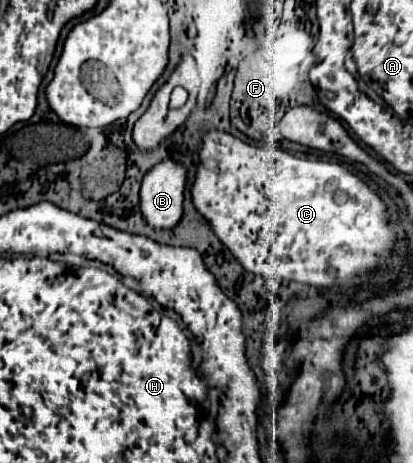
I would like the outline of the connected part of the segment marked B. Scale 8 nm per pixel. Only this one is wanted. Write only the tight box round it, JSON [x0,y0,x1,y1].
[139,160,185,230]

